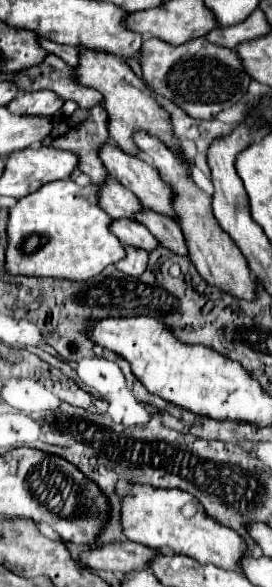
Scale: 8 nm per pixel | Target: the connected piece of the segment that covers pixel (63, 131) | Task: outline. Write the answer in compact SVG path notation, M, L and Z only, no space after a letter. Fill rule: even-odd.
M92 107L92 109L78 109L74 115L64 117L64 115L56 115L54 119L54 129L52 133L44 139L44 145L52 145L56 149L66 149L72 151L80 157L80 165L78 169L84 171L96 185L106 183L108 179L108 171L102 165L102 159L98 157L98 149L102 145L106 145L110 141L108 129L106 129L106 111L102 107Z

